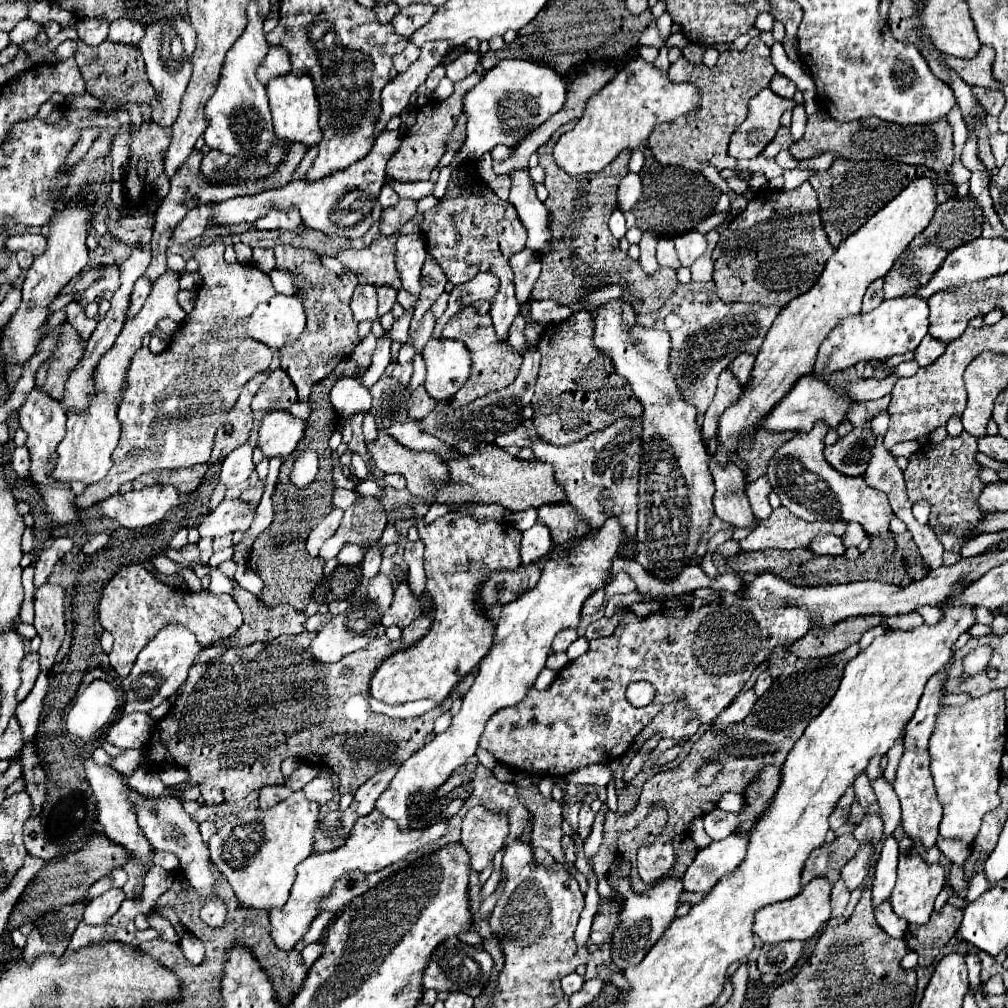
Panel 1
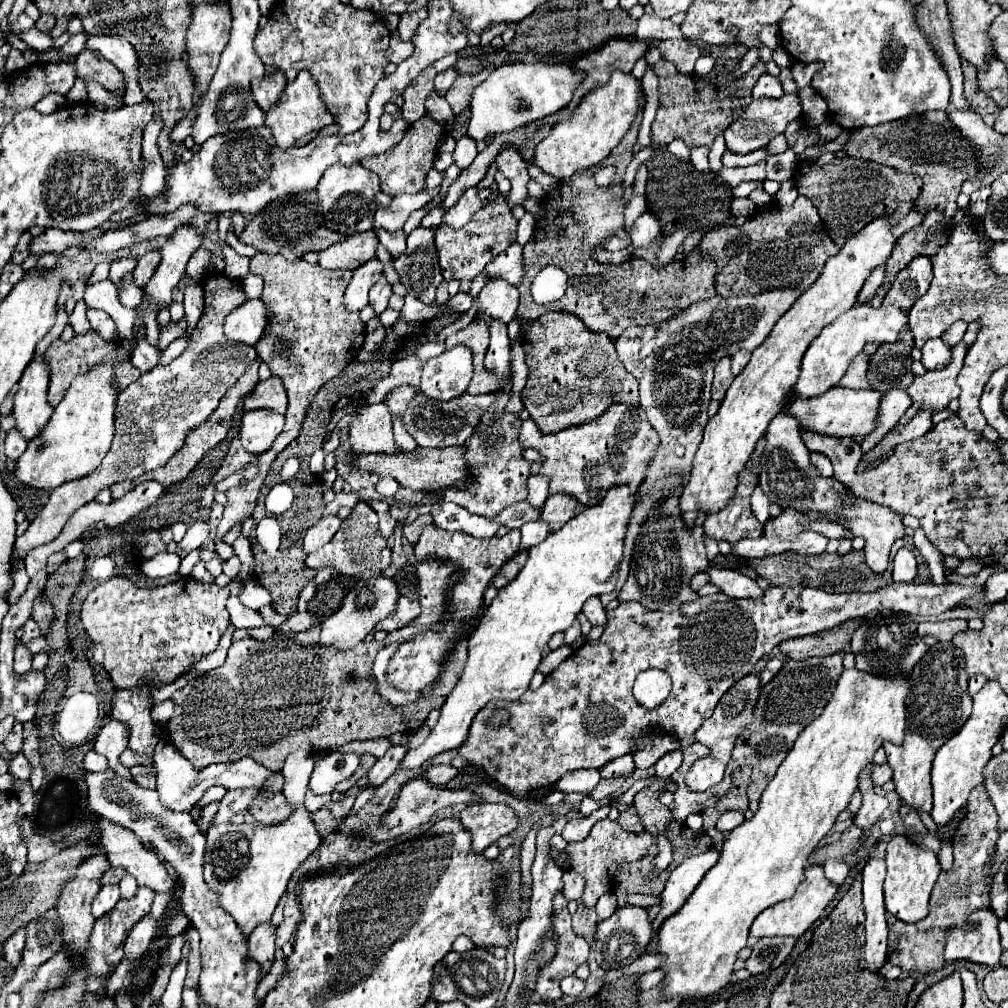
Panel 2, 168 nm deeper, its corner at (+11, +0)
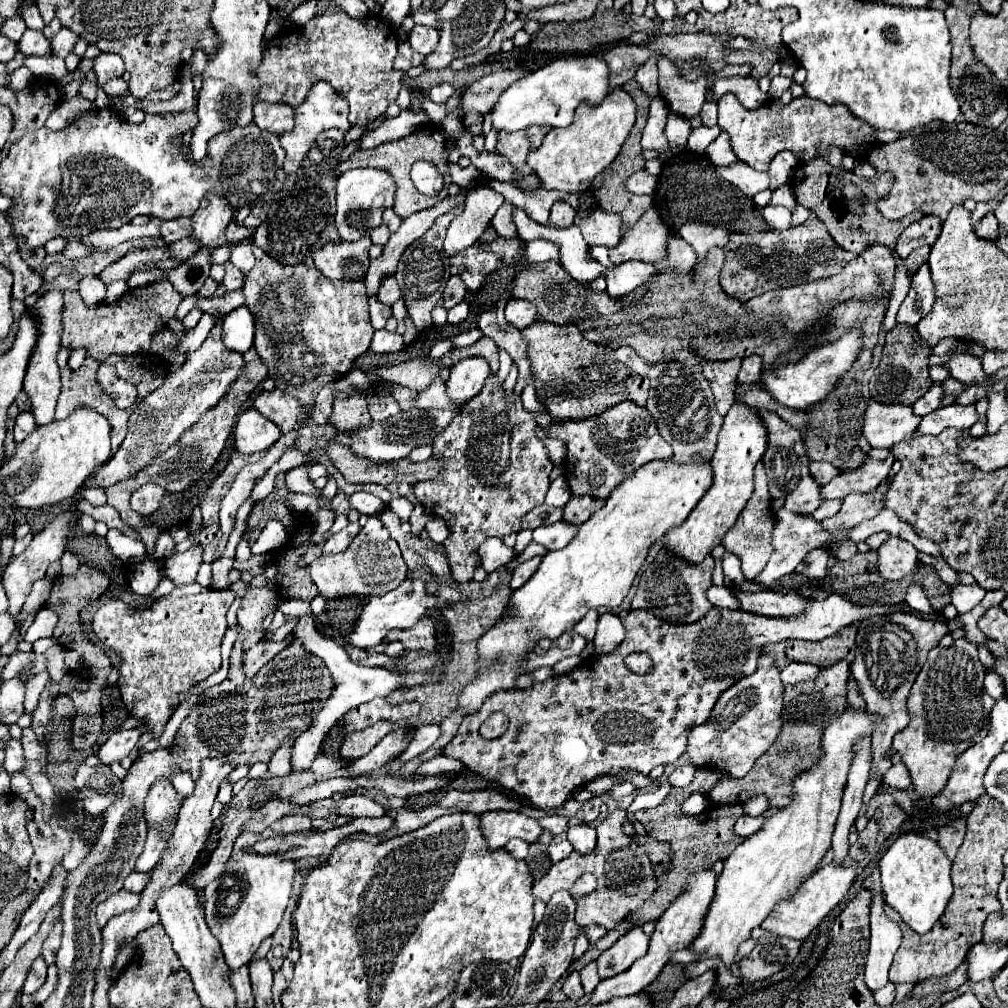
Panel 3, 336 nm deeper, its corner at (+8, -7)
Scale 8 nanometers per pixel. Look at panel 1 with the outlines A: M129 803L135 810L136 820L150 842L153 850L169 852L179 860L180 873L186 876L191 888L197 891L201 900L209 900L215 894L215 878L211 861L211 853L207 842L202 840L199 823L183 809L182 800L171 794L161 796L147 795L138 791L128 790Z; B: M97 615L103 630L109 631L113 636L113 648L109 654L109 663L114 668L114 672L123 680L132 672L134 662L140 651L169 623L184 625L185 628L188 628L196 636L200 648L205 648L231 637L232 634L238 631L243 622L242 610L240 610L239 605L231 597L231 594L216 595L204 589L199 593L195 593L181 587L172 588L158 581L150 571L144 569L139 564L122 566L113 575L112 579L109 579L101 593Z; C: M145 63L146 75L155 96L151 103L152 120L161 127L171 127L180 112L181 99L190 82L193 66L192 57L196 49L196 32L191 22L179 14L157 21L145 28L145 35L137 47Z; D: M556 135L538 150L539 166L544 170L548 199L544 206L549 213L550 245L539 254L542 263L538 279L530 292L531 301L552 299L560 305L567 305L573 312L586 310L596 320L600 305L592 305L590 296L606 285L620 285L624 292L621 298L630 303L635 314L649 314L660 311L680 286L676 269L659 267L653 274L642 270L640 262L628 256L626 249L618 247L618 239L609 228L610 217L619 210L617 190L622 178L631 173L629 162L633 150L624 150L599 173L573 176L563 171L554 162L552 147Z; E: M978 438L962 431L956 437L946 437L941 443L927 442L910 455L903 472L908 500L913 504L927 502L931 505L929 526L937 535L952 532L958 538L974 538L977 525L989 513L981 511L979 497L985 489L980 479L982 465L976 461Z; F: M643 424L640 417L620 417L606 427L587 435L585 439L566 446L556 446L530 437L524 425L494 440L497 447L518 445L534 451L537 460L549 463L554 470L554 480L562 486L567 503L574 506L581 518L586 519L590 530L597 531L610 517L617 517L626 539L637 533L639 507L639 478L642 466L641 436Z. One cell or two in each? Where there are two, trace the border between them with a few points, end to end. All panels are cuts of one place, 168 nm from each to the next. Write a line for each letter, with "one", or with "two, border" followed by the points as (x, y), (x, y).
A: one
B: one
C: one
D: one
E: one
F: one

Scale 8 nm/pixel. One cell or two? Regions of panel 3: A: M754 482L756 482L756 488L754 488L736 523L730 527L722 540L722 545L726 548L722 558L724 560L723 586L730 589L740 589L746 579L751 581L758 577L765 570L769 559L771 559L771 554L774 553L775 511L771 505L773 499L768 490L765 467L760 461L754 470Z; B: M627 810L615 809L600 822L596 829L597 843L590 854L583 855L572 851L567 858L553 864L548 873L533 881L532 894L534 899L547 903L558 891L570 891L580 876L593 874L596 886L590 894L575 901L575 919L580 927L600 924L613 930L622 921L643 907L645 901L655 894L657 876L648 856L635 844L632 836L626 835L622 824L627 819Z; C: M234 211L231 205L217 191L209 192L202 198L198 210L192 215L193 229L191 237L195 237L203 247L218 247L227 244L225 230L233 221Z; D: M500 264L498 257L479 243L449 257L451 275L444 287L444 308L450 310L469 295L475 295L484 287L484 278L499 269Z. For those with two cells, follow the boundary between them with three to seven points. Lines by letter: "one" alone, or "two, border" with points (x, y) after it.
A: two, border (726, 551), (732, 551), (739, 558), (742, 573), (747, 578)
B: one
C: one
D: two, border (451, 275), (456, 273), (461, 278), (468, 295)

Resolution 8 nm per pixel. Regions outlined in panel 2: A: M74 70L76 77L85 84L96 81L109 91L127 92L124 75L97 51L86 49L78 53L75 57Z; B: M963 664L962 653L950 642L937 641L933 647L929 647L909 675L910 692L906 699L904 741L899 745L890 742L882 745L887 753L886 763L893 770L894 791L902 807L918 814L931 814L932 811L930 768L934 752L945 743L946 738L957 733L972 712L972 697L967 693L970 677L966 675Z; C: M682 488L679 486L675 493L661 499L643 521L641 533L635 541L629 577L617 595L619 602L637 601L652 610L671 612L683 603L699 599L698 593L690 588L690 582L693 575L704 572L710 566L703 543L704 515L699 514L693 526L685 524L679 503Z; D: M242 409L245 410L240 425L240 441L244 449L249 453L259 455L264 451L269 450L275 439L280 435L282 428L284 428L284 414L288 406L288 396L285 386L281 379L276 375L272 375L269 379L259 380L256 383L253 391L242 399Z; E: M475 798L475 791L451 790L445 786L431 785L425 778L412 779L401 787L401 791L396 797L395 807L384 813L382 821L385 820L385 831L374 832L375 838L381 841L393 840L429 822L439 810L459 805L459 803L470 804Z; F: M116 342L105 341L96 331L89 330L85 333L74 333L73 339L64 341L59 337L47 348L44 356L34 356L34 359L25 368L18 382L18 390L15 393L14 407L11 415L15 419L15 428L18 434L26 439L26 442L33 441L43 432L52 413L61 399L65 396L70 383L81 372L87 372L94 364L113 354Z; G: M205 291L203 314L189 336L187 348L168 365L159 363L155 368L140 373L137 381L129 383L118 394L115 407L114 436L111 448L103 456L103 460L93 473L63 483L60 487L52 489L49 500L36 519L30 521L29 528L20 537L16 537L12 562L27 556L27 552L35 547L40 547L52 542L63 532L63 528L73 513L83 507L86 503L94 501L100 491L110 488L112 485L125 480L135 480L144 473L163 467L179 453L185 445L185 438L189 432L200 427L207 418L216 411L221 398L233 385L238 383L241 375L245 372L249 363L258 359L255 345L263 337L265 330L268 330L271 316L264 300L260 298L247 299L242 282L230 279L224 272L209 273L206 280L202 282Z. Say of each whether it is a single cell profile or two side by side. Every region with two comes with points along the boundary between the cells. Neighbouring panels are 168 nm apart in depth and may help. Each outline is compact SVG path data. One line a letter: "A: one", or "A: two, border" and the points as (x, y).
A: one
B: one
C: one
D: two, border (245, 411), (255, 408), (269, 408), (283, 415)
E: one
F: two, border (44, 356), (43, 360), (48, 368), (46, 398), (53, 408)
G: two, border (247, 300), (237, 306), (224, 319), (223, 331), (231, 340), (254, 346)

